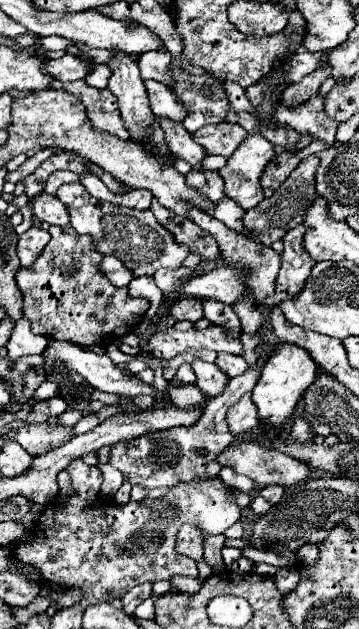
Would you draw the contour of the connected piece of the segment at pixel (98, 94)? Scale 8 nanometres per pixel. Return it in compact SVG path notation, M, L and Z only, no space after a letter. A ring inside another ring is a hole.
M54 80L51 88L64 89L73 94L73 96L77 96L79 100L83 100L83 104L85 104L85 108L87 108L87 116L89 116L91 124L93 124L97 130L115 134L115 136L119 136L121 140L127 140L127 138L129 138L129 132L125 132L123 120L121 120L121 116L119 116L117 98L115 98L107 88L105 88L105 90L91 88L85 80L66 83Z

